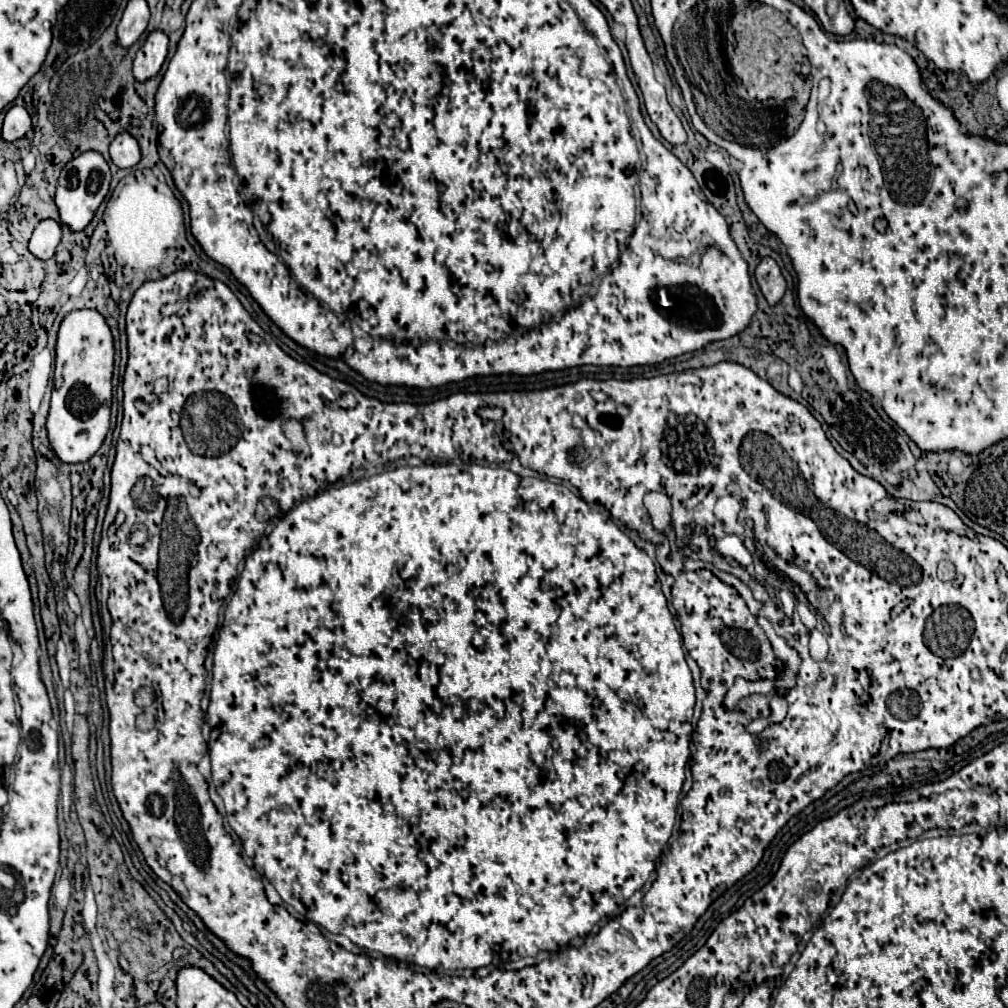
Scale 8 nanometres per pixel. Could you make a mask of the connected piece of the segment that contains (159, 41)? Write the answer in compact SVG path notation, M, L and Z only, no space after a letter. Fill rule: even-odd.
M163 31L149 33L143 47L137 51L137 57L133 61L133 77L137 81L147 81L155 77L167 57L167 35Z

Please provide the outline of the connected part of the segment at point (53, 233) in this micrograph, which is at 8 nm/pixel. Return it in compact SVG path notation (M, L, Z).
M45 219L45 221L41 221L35 227L35 231L31 235L31 241L29 241L29 251L35 257L47 261L47 259L53 257L55 247L59 245L59 241L61 241L61 227L59 227L59 223L55 223L51 219Z

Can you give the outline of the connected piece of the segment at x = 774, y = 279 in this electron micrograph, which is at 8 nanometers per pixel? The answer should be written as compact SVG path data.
M763 259L757 269L755 269L755 279L761 287L761 293L765 295L767 303L773 307L779 303L779 299L785 293L785 279L781 275L781 269L777 267L777 263L773 259Z

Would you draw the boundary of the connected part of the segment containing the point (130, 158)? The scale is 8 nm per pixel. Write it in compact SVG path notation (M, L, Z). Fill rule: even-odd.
M123 133L123 135L117 135L109 147L109 155L111 155L111 161L119 167L119 169L129 169L129 167L135 167L141 159L141 153L139 153L139 145L135 141L135 137L131 137L129 133Z

